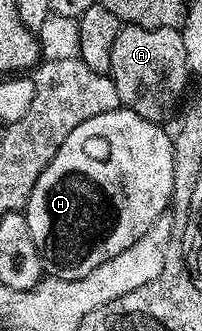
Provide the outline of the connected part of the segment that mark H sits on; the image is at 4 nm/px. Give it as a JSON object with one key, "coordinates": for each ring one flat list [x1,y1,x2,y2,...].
{"coordinates":[[121,106,112,108,108,112,103,112,97,116,86,118,86,122,82,122,78,126,74,126,74,130,70,130,70,134,62,142,62,146,58,146,58,150,42,170,42,174,38,174,32,192,28,196,28,202,22,209,24,221,30,230,30,238,38,250,48,276,56,276,60,280,82,278,86,274,90,274,90,270,94,270,94,266,102,266,102,262,122,254,122,250,134,246,134,242,143,240,144,235,152,231,154,225,159,221,156,219,163,214,164,207,167,206,168,199,171,198,172,192,174,193,176,188,176,167,173,165,172,136,168,132,167,134,164,133,160,128,163,127,157,121,142,118,128,108]]}

